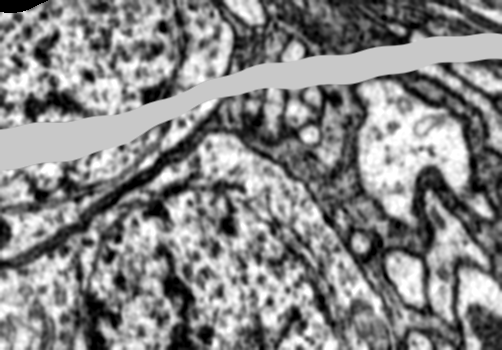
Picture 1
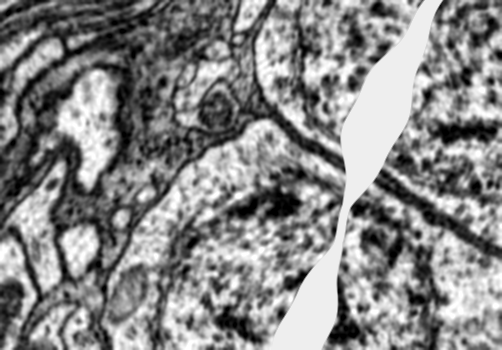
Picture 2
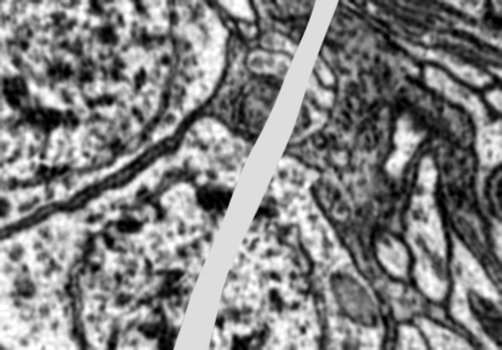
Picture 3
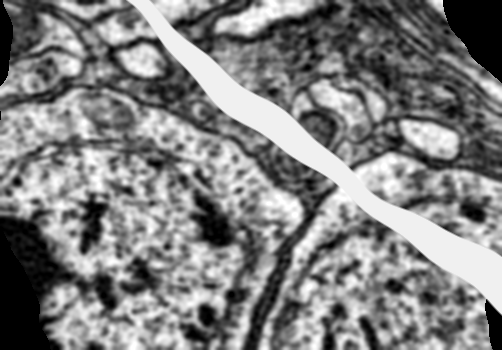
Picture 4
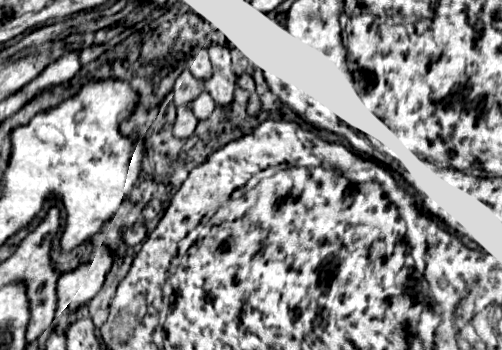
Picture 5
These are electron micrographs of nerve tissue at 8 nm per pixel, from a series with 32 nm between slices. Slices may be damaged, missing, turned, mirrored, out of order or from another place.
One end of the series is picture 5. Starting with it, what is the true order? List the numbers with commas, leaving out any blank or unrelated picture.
5, 1, 2, 4, 3

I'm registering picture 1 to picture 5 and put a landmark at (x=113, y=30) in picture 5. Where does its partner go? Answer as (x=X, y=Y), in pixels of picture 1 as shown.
(x=375, y=3)

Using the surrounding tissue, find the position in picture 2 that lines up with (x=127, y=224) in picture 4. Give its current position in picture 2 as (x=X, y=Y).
(x=246, y=288)

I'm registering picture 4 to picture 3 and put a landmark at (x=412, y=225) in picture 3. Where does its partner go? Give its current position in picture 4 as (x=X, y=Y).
(x=182, y=20)

